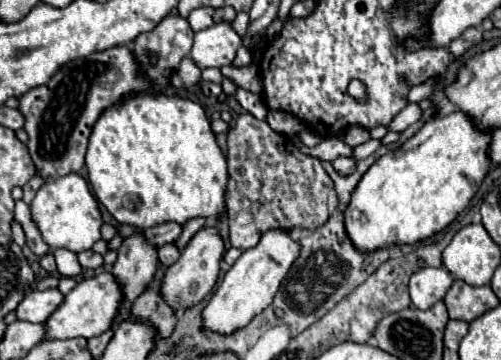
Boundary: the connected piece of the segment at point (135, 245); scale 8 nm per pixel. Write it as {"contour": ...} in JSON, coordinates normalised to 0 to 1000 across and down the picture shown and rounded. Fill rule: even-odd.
{"contour":[[[269,642],[261,658],[246,664],[238,686],[238,714],[222,747],[222,758],[234,769],[238,792],[246,797],[250,836],[242,842],[242,875],[234,892],[246,892],[265,842],[265,825],[305,781],[313,747],[313,686],[293,675],[289,653],[281,642]]]}

